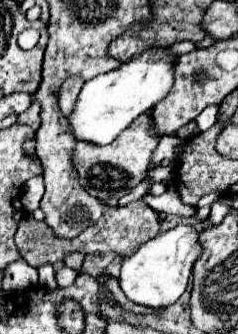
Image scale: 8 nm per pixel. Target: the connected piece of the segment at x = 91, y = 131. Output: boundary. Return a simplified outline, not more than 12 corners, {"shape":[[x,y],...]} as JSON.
{"shape":[[153,46],[85,82],[67,116],[75,142],[105,146],[173,86]]}

